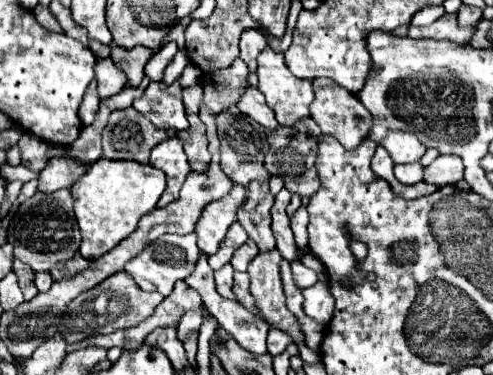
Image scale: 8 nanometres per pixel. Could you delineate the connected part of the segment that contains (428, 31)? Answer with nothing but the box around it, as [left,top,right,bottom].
[409,13,477,43]

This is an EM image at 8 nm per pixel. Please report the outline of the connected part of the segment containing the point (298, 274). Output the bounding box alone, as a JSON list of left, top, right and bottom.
[291,249,317,291]

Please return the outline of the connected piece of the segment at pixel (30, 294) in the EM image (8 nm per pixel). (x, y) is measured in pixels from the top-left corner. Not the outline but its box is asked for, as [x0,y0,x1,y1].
[13,259,37,301]

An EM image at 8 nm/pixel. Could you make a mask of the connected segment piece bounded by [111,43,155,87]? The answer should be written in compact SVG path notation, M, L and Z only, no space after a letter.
M111 43L111 57L113 61L127 73L129 77L129 85L137 87L145 75L145 63L155 55L155 51L149 51L147 47L133 47L129 51L117 47L115 43Z

